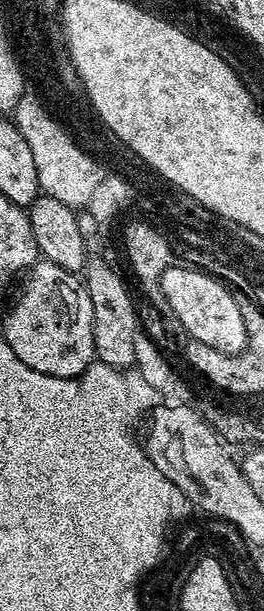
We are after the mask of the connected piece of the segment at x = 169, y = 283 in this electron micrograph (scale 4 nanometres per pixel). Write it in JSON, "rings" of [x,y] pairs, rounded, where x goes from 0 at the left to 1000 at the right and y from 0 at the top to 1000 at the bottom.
{"rings":[[[652,434],[625,440],[606,457],[610,475],[655,516],[697,532],[723,555],[807,565],[807,571],[837,571],[837,578],[909,581],[936,570],[928,519],[913,519],[913,506],[898,506],[879,471],[765,440],[689,435]]]}

